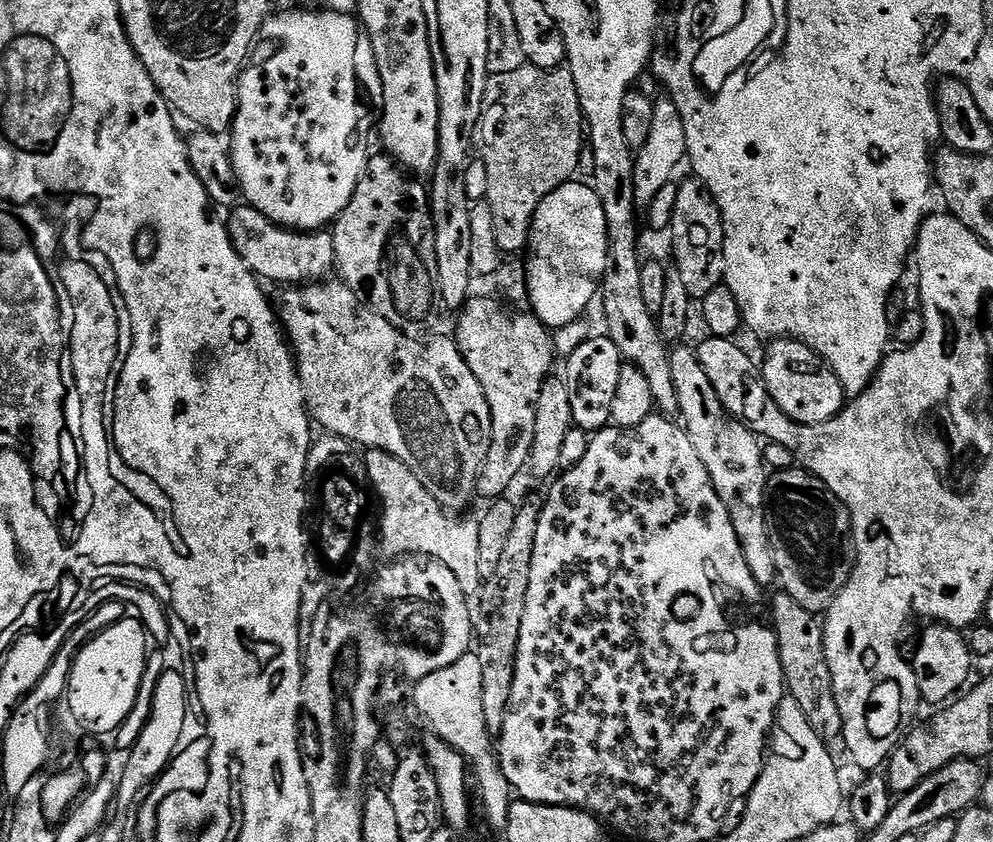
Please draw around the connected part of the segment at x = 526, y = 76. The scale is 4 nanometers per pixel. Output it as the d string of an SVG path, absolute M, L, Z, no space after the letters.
M525 66L510 74L498 74L489 76L488 83L484 86L484 105L480 115L480 126L478 129L478 152L484 155L484 176L488 179L487 199L491 201L493 212L500 212L500 235L496 237L497 246L501 253L516 252L527 245L532 230L532 219L538 210L538 206L554 190L558 190L562 185L569 183L576 172L576 167L580 164L580 155L586 152L586 121L584 112L580 108L580 99L578 98L578 86L574 86L574 74L567 66L559 68L533 68Z

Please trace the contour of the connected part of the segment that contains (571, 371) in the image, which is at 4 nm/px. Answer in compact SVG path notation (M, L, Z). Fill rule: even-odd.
M600 334L593 340L584 340L572 352L568 360L566 383L570 390L570 414L572 423L587 434L595 434L612 424L614 394L618 391L618 377L625 366L618 346L606 334Z

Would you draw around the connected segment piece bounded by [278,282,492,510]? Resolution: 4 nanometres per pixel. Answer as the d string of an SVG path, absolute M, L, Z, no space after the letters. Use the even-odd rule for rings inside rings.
M313 282L303 286L288 286L281 291L284 293L280 296L280 304L278 300L280 323L292 345L296 366L300 370L300 381L304 387L304 401L308 403L311 419L319 427L321 424L325 428L323 431L331 434L333 437L347 440L349 436L356 436L352 443L353 445L358 446L360 441L368 440L368 443L364 446L365 449L377 448L383 452L394 454L394 458L404 456L402 462L406 462L406 466L410 466L410 470L414 470L414 474L426 486L426 490L430 490L432 497L442 507L449 510L466 507L472 499L477 499L476 483L482 474L486 458L490 454L490 442L492 441L492 411L490 410L490 402L486 398L486 394L482 390L474 370L470 370L470 366L466 366L460 349L456 346L455 339L428 340L423 344L422 341L415 340L417 338L415 335L400 332L395 324L386 322L386 318L382 318L365 301L355 296L348 289L347 284L343 282L332 283Z

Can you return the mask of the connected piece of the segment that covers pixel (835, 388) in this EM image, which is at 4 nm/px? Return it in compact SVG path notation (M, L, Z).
M776 338L769 344L772 345L764 356L764 364L762 360L762 379L774 402L778 402L791 420L800 424L821 424L844 409L844 388L820 353L810 345L791 338Z

